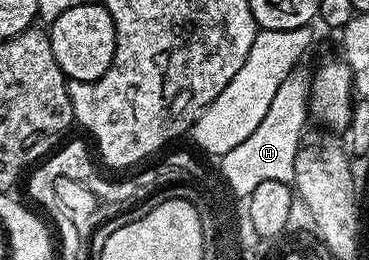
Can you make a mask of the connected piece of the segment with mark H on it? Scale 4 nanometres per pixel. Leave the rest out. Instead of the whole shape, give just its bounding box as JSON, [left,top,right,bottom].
[219,68,311,195]

